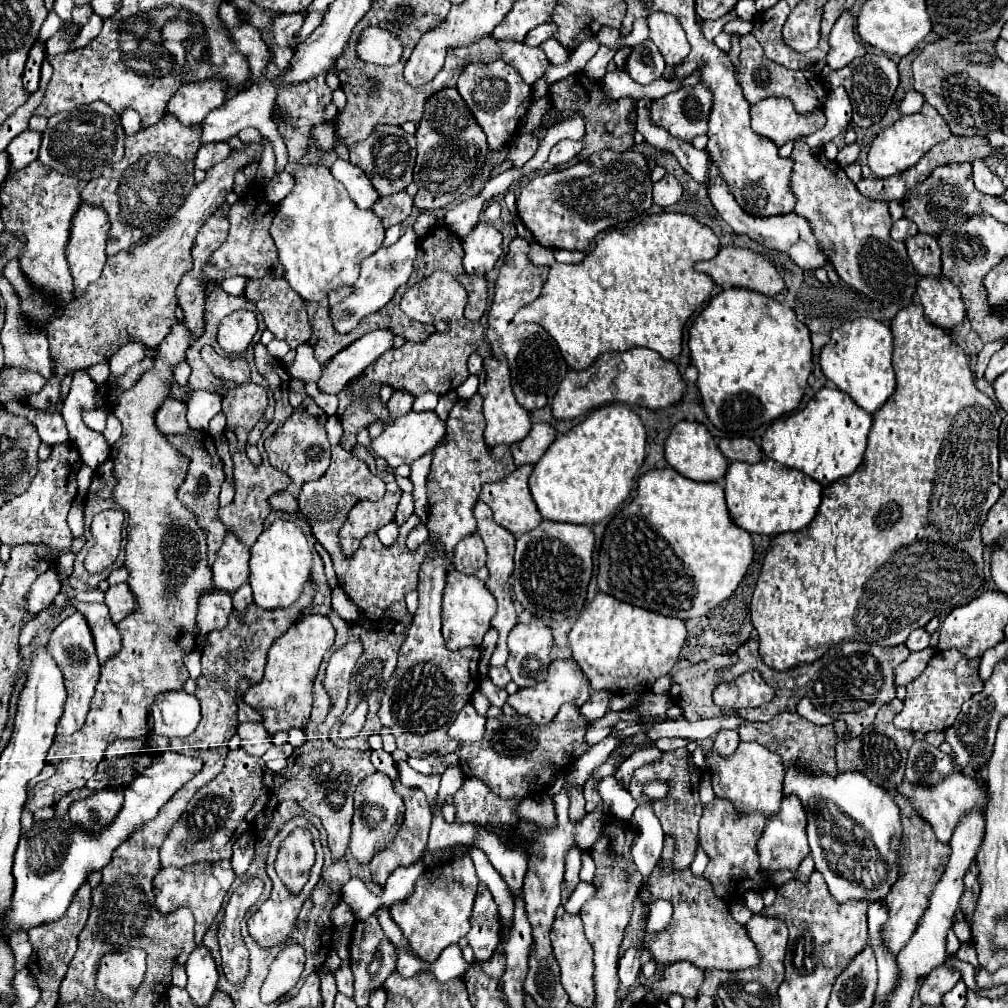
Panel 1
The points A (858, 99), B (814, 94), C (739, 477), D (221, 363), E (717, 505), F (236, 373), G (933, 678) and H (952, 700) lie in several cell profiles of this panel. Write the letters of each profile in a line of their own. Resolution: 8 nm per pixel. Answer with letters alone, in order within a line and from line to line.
A
B
C
D F
E
G H

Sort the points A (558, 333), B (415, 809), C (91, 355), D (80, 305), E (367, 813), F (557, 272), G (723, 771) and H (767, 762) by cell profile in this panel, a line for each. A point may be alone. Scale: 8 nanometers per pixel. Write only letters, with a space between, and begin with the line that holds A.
A F
B
C D
E
G H

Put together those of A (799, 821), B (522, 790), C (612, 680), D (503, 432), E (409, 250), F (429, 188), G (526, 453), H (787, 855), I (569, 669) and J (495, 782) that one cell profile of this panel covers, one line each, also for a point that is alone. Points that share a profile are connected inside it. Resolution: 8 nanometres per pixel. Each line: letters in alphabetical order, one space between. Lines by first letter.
A H
B J
C
D
E
F
G
I

